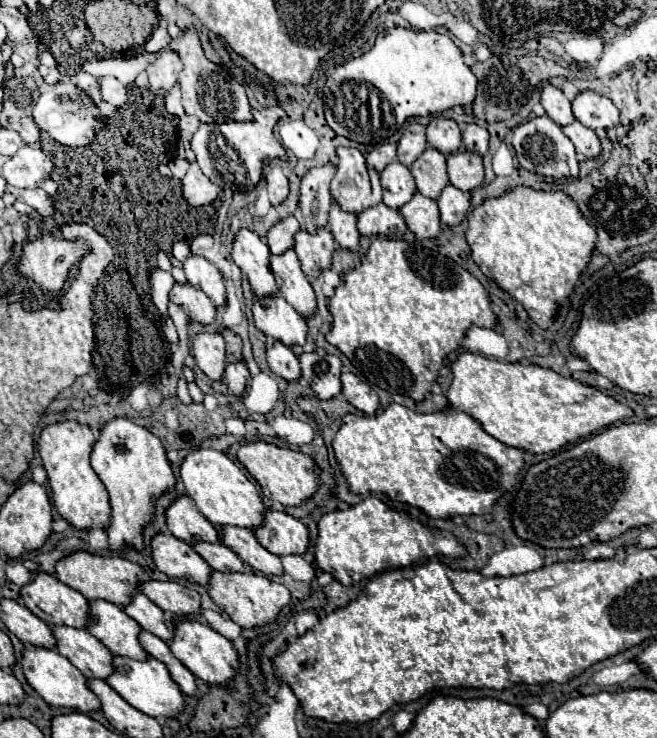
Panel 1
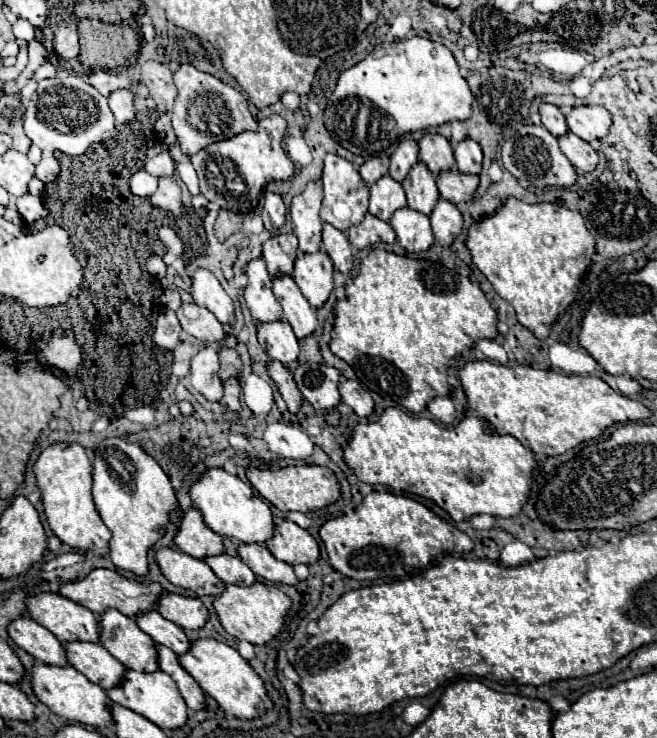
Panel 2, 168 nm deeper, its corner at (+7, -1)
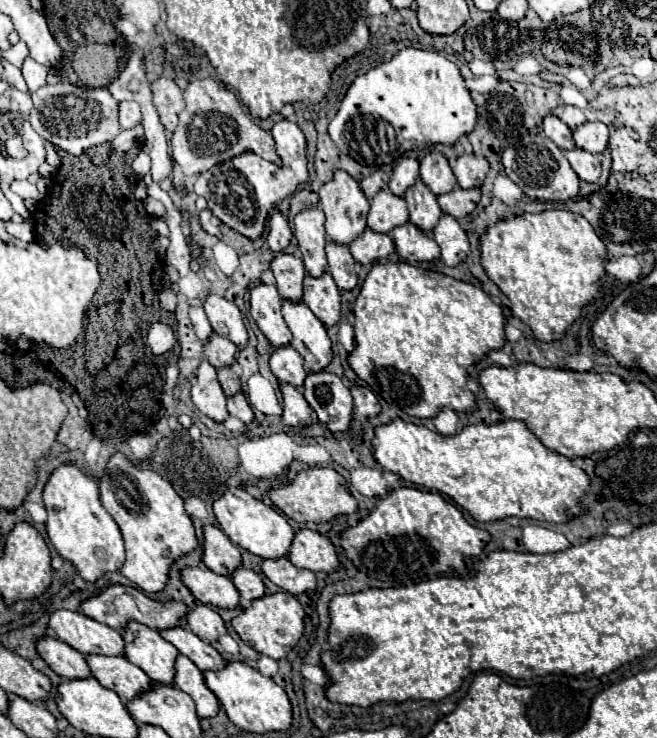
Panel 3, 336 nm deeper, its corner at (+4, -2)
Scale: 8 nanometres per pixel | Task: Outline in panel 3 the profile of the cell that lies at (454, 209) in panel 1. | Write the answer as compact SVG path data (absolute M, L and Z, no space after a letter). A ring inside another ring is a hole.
M444 214L438 222L438 226L432 230L432 234L442 250L440 258L448 266L456 266L458 262L462 262L468 256L468 252L470 252L468 236L456 218Z

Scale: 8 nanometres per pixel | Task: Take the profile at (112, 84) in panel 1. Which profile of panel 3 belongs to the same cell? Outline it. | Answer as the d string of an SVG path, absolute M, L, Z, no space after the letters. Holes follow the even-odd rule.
M136 102L119 103L119 123L122 128L134 128L141 123L141 120L140 106Z

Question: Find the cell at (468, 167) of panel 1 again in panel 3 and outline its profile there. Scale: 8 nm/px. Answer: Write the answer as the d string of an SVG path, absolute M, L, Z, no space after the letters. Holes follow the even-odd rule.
M454 188L448 194L438 196L438 204L444 214L452 214L454 218L468 216L476 204L480 202L480 188Z

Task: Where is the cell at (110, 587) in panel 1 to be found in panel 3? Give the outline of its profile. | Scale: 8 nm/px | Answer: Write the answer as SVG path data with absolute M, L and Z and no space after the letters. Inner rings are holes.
M110 584L110 586L106 586L100 594L90 596L88 600L84 600L84 602L80 604L80 610L82 610L86 616L90 616L90 618L94 618L94 620L98 620L98 622L102 622L102 624L114 628L114 630L122 630L128 620L136 620L136 622L140 622L140 624L146 624L148 628L160 630L160 628L178 626L180 620L182 620L182 616L186 616L188 606L186 606L184 602L180 602L180 600L158 602L158 600L148 598L148 596L146 596L144 592L140 592L138 588L122 586L122 584Z

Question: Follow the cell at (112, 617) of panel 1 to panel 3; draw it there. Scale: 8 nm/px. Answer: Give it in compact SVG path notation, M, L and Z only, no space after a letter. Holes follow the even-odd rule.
M130 620L124 626L122 638L126 660L142 668L154 682L172 682L178 650L166 642L158 630Z

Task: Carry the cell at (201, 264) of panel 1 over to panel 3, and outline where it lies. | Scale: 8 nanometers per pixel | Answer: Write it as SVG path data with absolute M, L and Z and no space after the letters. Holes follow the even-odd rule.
M212 292L204 302L204 310L214 332L224 334L224 338L232 340L236 346L246 346L248 332L242 322L242 312L234 302Z

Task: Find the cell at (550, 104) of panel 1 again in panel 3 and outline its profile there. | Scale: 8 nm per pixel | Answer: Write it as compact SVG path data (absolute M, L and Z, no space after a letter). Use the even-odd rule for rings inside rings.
M548 114L544 118L544 134L556 142L556 146L560 146L562 150L570 150L574 148L574 140L572 140L572 130L554 114Z

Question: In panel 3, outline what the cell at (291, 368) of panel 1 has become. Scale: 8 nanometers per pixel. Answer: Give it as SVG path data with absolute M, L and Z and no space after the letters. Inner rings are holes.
M280 382L280 392L282 392L282 398L284 398L282 422L286 426L292 426L292 428L310 426L312 424L312 408L308 406L302 392L288 382Z

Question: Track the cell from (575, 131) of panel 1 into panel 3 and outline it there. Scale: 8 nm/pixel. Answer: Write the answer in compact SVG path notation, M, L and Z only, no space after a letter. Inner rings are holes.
M572 148L572 150L566 150L564 154L580 180L596 182L600 178L600 162L594 154L590 154L582 148Z

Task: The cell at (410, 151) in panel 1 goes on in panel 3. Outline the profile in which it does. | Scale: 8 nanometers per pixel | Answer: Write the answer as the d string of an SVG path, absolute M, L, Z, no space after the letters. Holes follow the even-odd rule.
M402 156L398 160L398 164L394 166L394 174L390 180L390 192L396 196L404 196L406 188L412 186L412 182L416 182L418 178L418 160L412 156Z

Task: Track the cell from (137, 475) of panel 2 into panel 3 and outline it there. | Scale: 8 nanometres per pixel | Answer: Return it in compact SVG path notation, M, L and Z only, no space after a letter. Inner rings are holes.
M116 452L110 458L106 472L100 478L100 500L102 500L102 506L108 510L108 514L114 518L114 522L118 524L122 536L124 536L126 562L120 568L120 572L130 582L134 582L138 588L142 588L144 592L160 592L164 588L166 580L168 580L170 564L178 556L182 556L182 554L186 554L186 552L190 552L198 546L192 520L184 510L184 500L176 494L176 490L172 488L172 484L166 478L162 478L160 474L156 474L150 468L134 466L122 452Z

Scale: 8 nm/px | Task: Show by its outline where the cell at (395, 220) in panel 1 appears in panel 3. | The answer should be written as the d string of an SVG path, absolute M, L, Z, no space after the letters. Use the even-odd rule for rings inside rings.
M366 228L356 240L348 244L348 248L356 262L368 264L368 262L378 262L388 254L392 254L394 240L390 238L390 234L382 234L382 232L374 232L372 228Z

